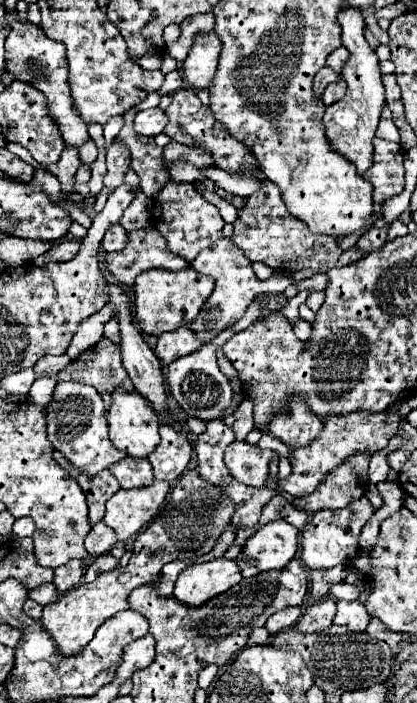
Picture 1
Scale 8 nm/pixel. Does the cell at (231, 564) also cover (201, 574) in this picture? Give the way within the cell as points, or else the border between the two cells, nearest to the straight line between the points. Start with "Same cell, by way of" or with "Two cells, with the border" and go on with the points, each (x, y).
Same cell, by way of (208, 581)

